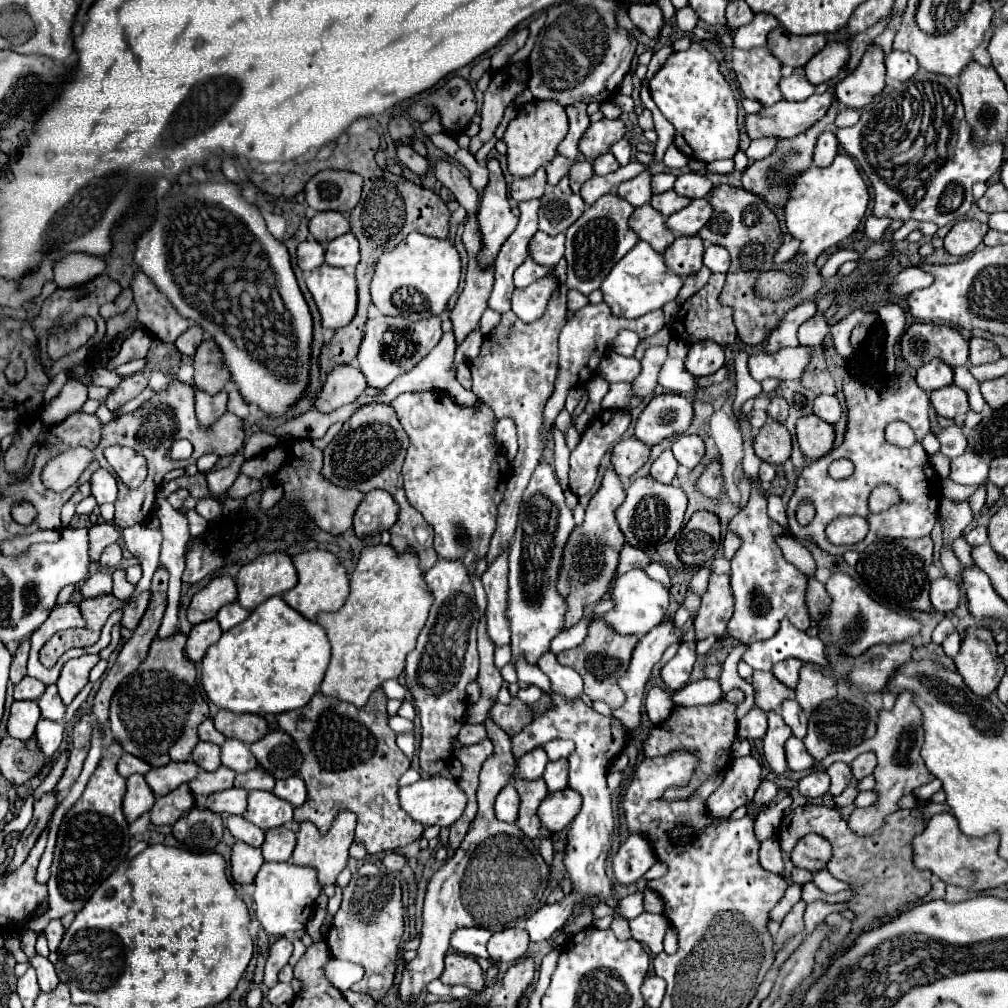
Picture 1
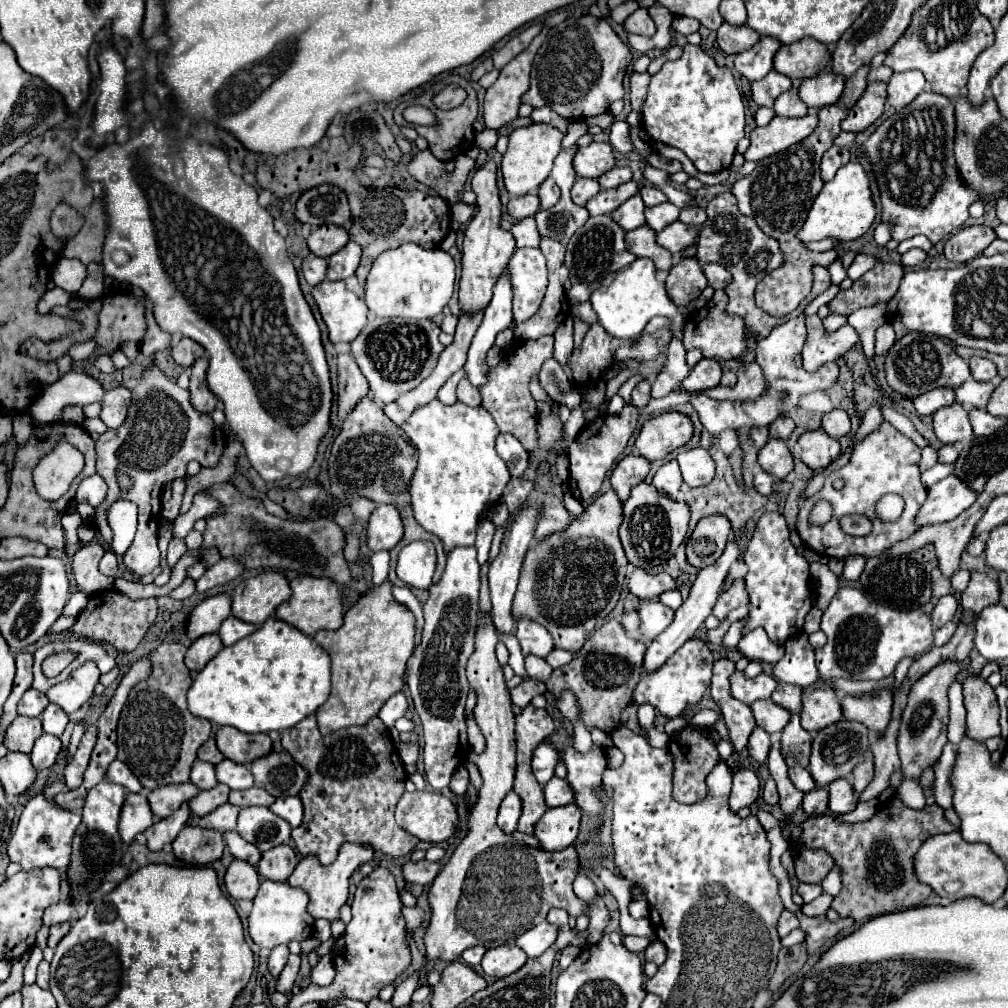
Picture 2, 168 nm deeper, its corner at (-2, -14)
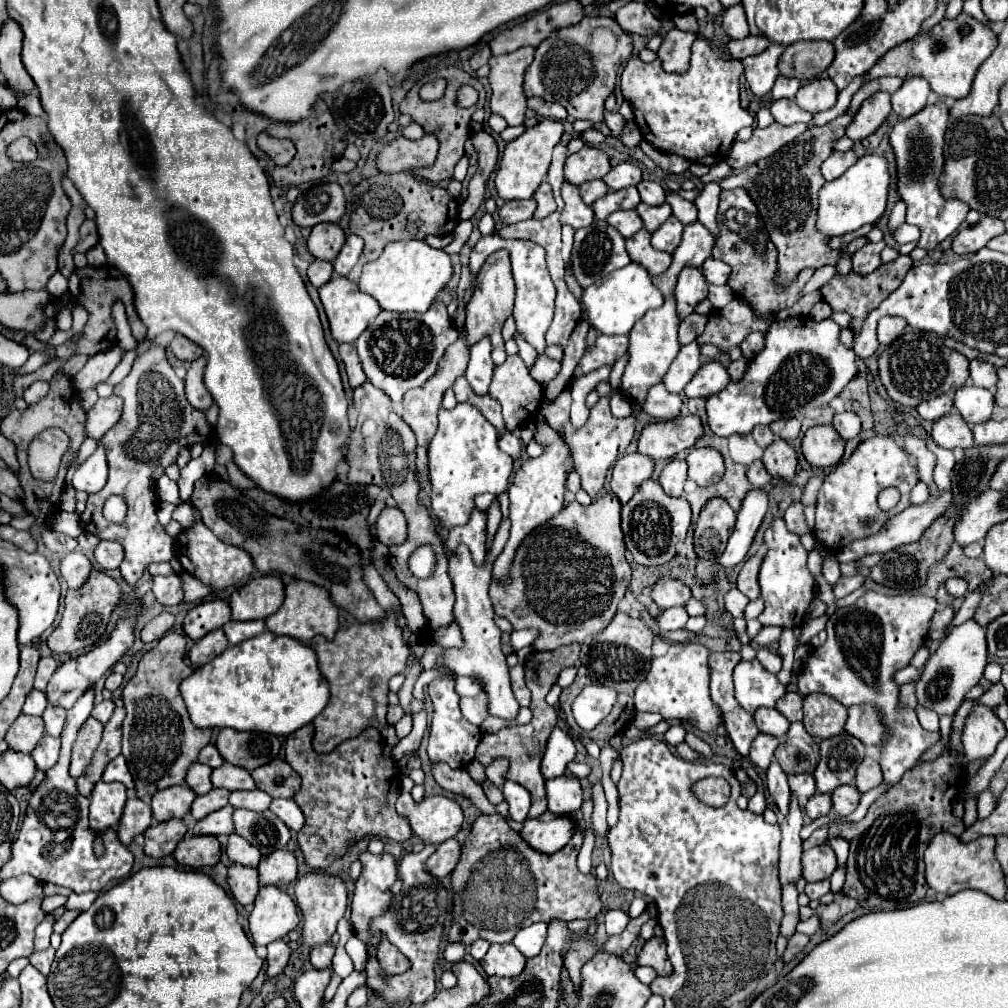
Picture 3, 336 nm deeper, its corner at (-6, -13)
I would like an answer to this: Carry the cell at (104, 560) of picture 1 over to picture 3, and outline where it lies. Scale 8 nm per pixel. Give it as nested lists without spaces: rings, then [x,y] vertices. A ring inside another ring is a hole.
[[[100,541],[94,549],[94,559],[102,569],[118,569],[124,559],[124,547],[116,541]]]

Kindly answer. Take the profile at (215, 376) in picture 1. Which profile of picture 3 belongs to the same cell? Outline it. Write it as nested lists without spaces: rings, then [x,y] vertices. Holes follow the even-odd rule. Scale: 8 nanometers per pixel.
[[[198,357],[196,361],[188,363],[188,373],[186,373],[186,399],[188,403],[198,409],[198,411],[206,411],[212,405],[212,395],[208,393],[208,389],[204,387],[204,367],[206,367],[206,357]]]

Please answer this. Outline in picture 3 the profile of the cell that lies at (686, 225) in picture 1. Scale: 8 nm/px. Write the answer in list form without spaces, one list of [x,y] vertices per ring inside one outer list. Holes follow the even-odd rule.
[[[670,215],[670,217],[664,221],[664,225],[660,225],[660,227],[652,233],[652,247],[658,249],[658,251],[672,253],[672,251],[678,247],[680,239],[682,239],[682,229],[684,229],[682,223],[680,223],[674,215]]]

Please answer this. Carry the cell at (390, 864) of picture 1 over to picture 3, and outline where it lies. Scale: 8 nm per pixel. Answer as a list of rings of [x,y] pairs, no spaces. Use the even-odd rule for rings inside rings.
[[[456,839],[444,841],[442,845],[438,845],[436,853],[430,855],[428,859],[428,871],[432,871],[432,875],[436,877],[448,877],[454,867],[458,865],[460,859],[460,843]]]

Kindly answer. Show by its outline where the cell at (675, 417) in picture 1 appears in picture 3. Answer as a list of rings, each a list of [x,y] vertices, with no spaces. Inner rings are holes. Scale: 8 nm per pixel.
[[[682,415],[674,421],[654,421],[646,425],[638,439],[638,453],[650,459],[670,459],[692,447],[702,437],[702,423],[696,415]]]

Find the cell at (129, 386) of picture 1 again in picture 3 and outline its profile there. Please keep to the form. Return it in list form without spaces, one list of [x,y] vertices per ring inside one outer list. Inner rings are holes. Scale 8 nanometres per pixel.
[[[112,395],[108,399],[98,399],[96,405],[86,413],[84,431],[88,437],[102,439],[108,429],[112,429],[122,415],[122,399]]]

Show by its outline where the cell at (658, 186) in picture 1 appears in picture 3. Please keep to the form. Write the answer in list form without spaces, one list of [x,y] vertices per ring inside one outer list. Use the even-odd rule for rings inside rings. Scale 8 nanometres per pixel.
[[[640,181],[636,185],[636,189],[646,205],[662,205],[666,201],[666,193],[664,193],[662,185],[656,181]]]

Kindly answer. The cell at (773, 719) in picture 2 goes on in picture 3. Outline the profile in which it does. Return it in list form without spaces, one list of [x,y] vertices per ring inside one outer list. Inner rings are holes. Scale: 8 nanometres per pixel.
[[[764,707],[758,709],[754,713],[754,721],[762,733],[768,733],[774,737],[784,737],[790,727],[790,723],[784,719],[784,715],[780,715],[776,709],[764,709]]]

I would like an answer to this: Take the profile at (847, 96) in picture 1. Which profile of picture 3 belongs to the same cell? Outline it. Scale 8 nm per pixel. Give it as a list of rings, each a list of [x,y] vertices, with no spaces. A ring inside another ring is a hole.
[[[882,91],[876,93],[872,97],[868,97],[862,107],[858,109],[858,113],[854,115],[852,123],[846,127],[846,135],[852,141],[862,141],[868,135],[872,135],[888,117],[890,113],[890,93]]]

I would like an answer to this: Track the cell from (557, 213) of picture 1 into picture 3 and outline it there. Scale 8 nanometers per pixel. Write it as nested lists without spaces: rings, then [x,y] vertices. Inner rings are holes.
[[[568,183],[562,185],[562,199],[564,199],[564,211],[560,215],[562,223],[572,225],[574,229],[580,227],[588,227],[594,221],[594,211],[592,207],[588,207],[582,197],[580,191],[576,187],[568,187]]]

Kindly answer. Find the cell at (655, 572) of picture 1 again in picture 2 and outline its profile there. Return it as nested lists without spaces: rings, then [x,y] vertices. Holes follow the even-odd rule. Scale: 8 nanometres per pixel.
[[[668,590],[668,592],[660,594],[658,600],[660,600],[662,604],[666,604],[668,608],[672,608],[672,610],[676,610],[676,608],[682,604],[682,596],[680,596],[678,590]]]

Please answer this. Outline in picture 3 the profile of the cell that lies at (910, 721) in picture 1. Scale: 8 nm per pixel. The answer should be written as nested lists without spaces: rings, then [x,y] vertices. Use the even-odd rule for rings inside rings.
[[[968,619],[962,625],[948,631],[940,647],[930,655],[924,665],[924,673],[920,683],[916,683],[916,697],[918,703],[934,709],[936,713],[954,713],[962,703],[964,695],[978,685],[984,675],[984,667],[988,663],[988,649],[986,649],[986,627],[978,621]]]

